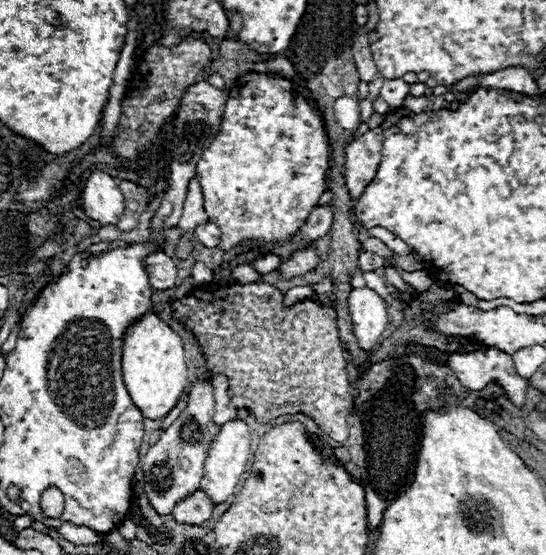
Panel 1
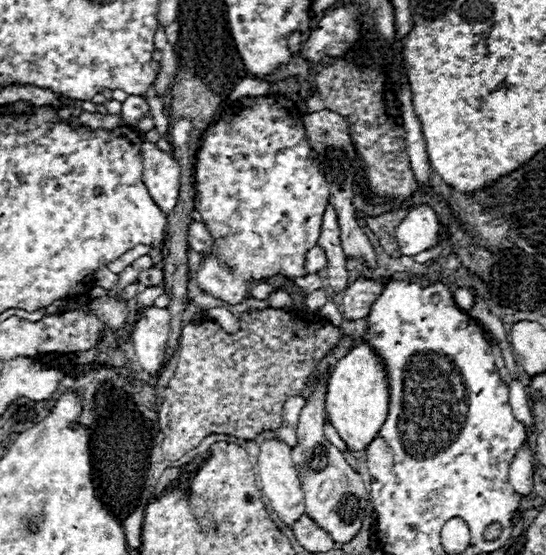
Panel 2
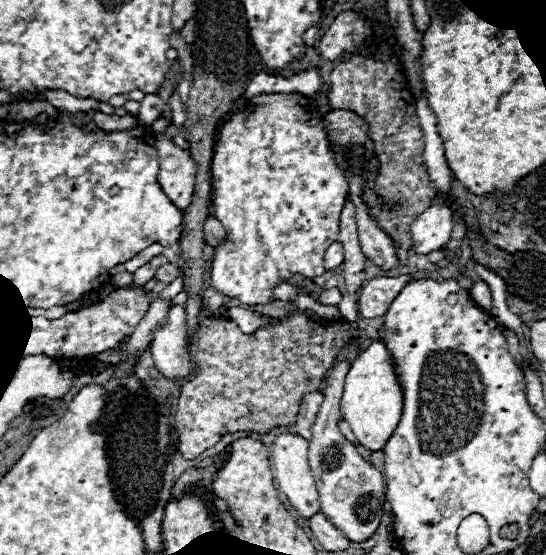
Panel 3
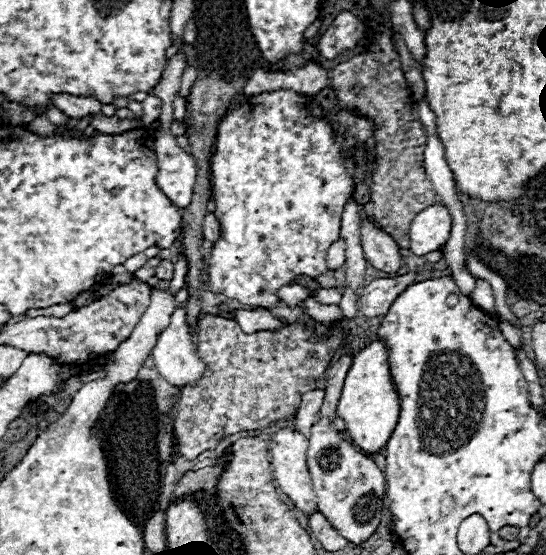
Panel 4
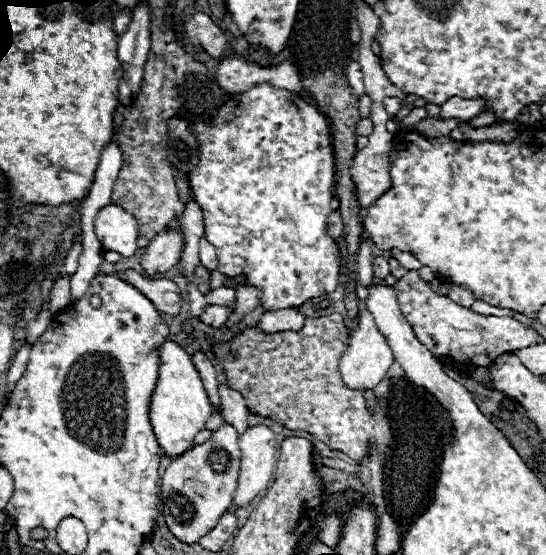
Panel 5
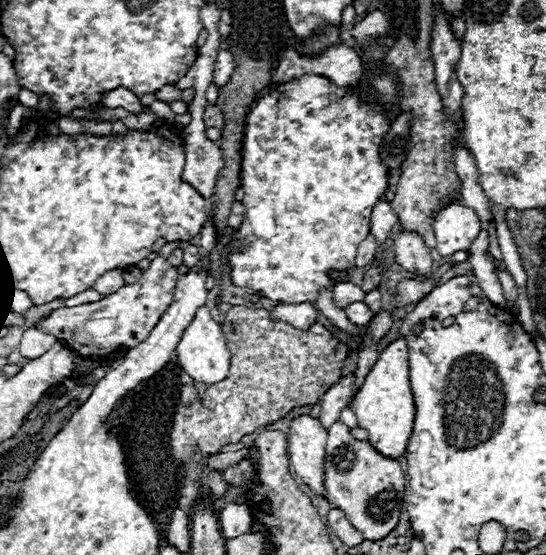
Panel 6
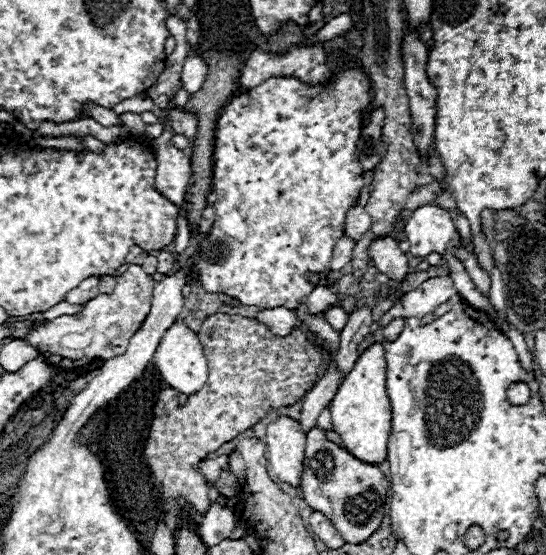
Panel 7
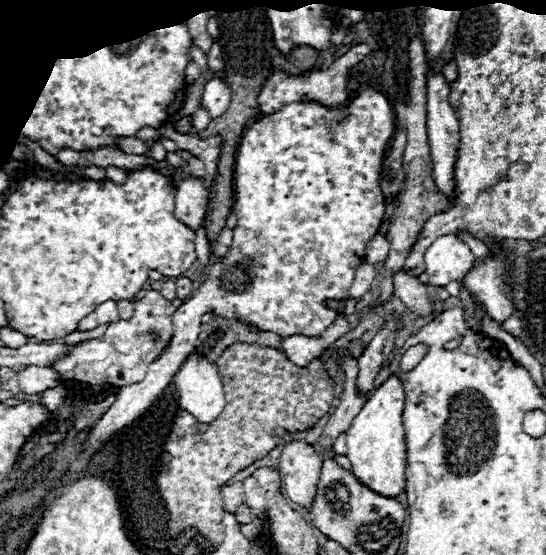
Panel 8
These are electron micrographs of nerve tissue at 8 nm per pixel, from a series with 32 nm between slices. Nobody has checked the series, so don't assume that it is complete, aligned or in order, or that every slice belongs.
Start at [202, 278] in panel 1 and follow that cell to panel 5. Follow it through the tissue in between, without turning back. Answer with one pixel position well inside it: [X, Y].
[226, 297]

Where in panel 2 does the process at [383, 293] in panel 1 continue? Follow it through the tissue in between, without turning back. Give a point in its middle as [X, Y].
[150, 295]

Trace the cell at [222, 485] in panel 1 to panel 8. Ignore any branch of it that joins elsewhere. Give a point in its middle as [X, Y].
[300, 463]

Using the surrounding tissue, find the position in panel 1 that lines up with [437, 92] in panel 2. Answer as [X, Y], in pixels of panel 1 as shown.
[92, 60]

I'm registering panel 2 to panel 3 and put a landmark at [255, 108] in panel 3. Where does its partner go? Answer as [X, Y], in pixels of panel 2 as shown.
[239, 109]

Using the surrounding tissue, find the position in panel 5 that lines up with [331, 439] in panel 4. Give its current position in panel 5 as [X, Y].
[214, 439]

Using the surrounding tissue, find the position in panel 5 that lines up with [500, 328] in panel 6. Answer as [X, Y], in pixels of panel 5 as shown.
[69, 327]

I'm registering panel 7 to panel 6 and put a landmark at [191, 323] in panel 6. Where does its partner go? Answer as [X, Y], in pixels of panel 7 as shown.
[167, 332]

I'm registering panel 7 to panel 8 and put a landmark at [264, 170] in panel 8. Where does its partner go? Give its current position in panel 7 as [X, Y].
[244, 143]

